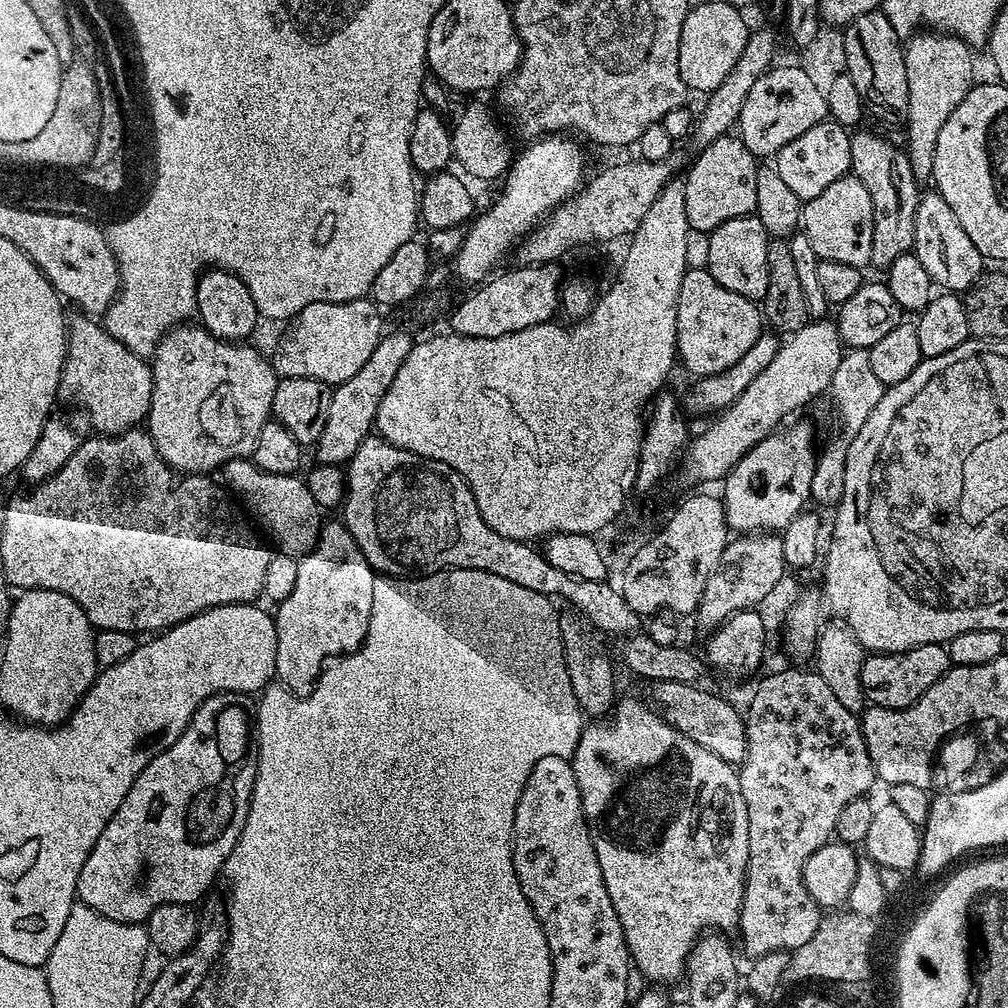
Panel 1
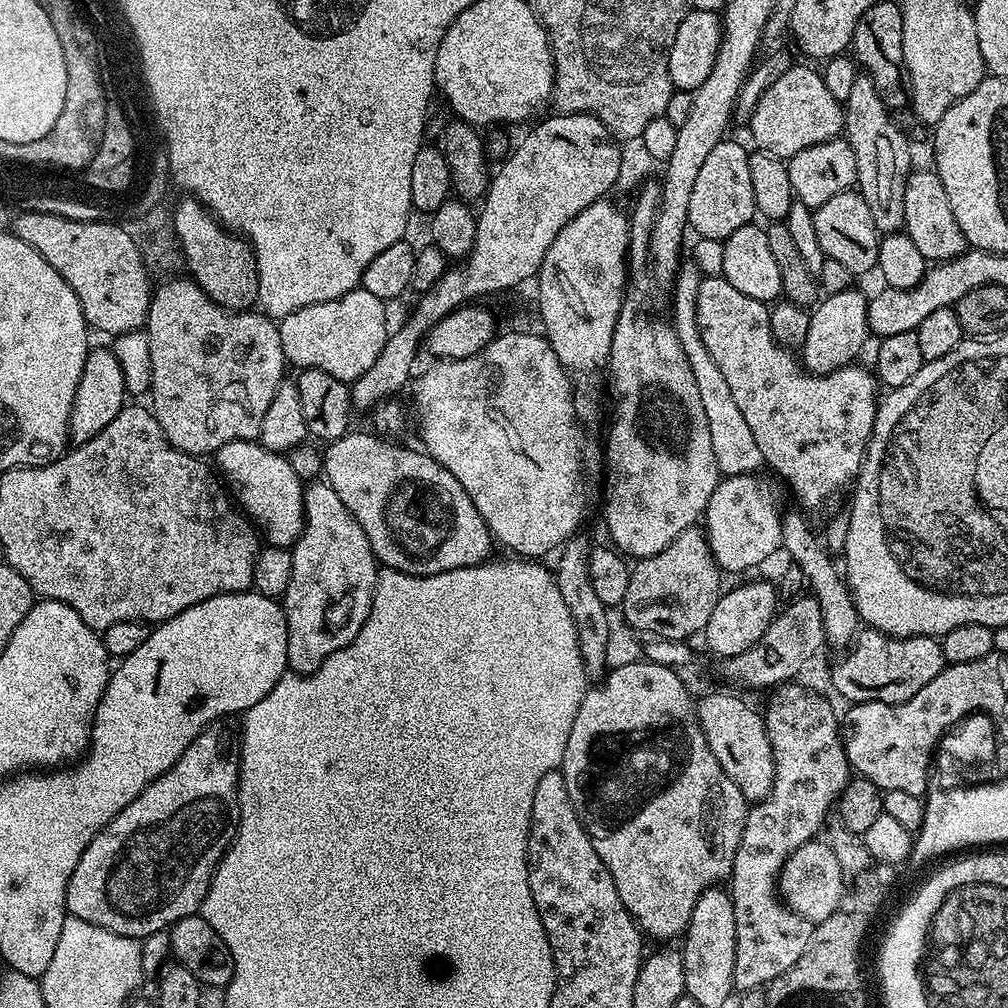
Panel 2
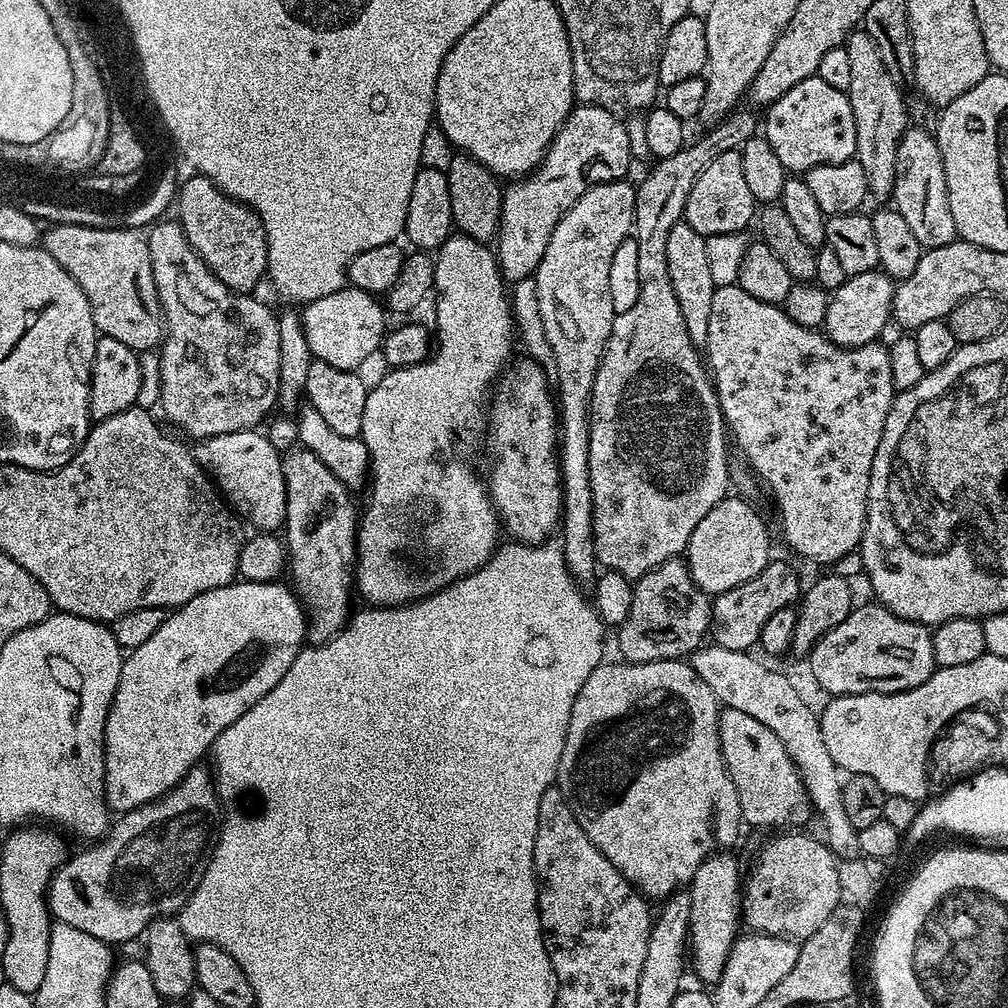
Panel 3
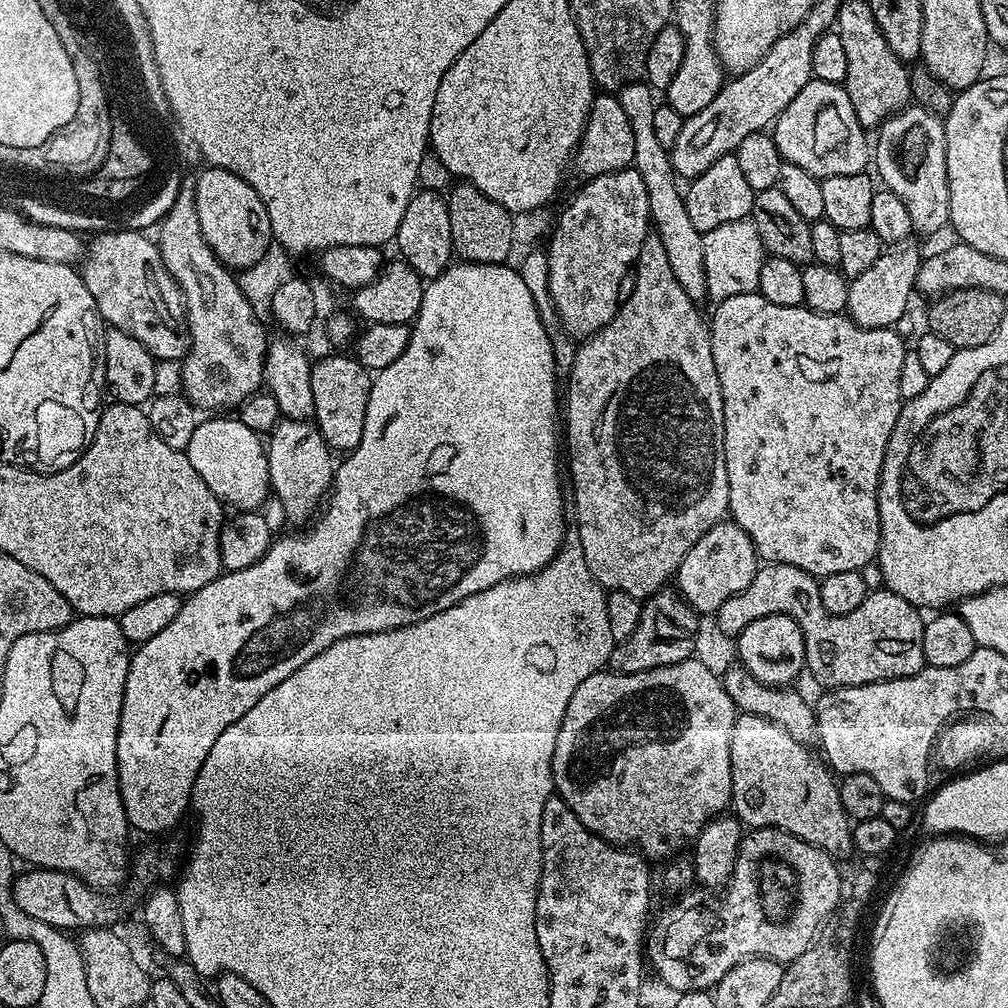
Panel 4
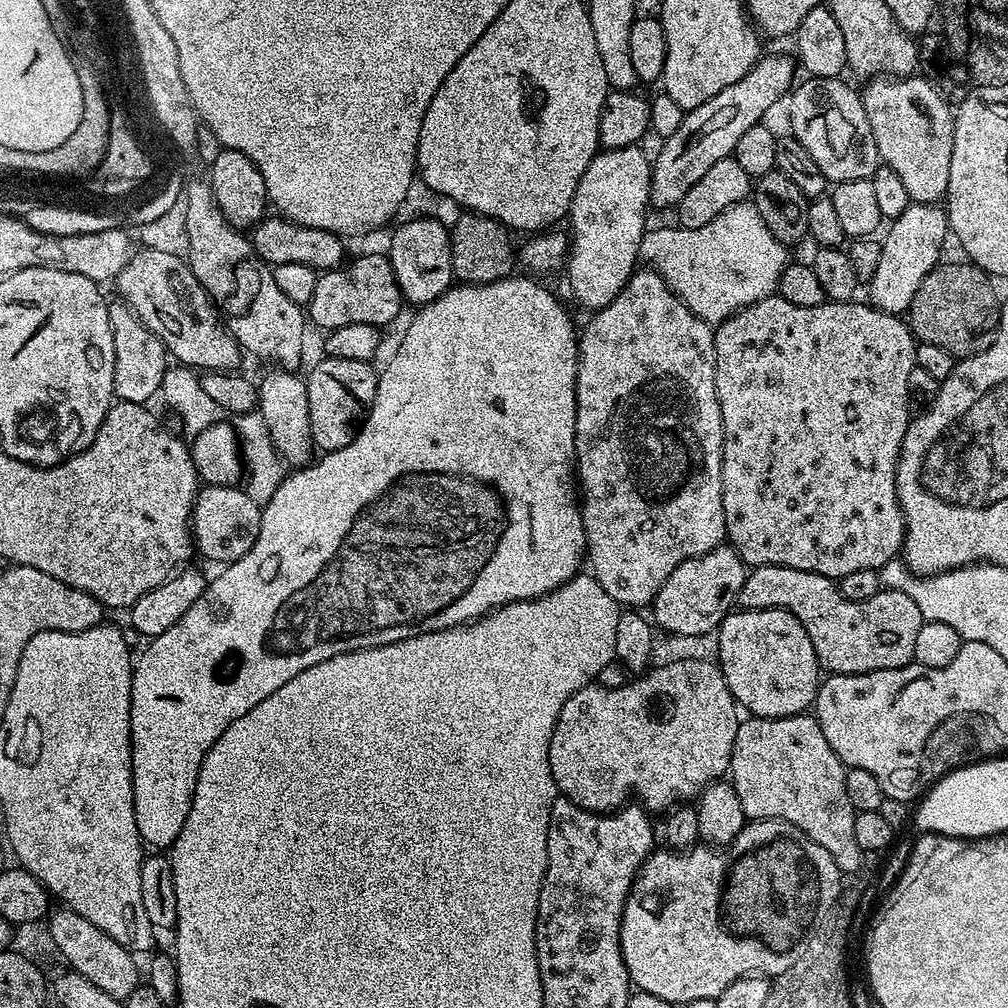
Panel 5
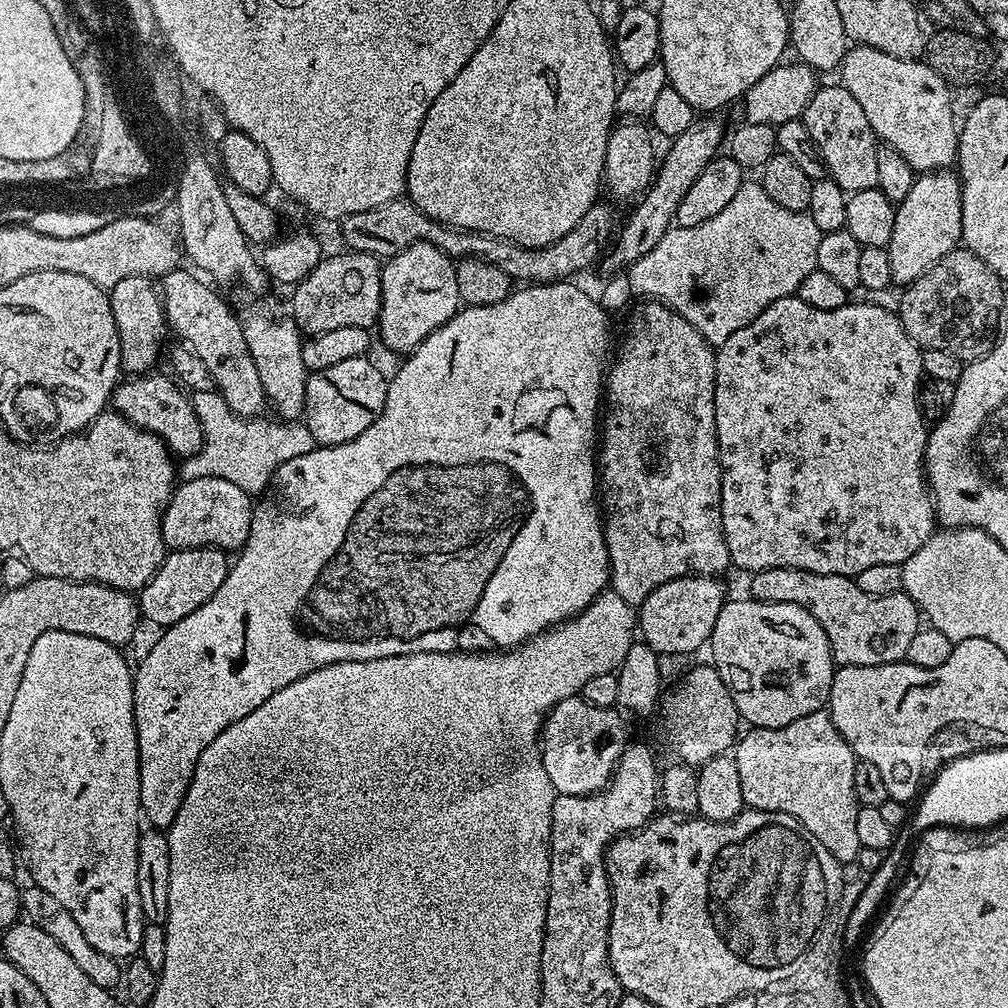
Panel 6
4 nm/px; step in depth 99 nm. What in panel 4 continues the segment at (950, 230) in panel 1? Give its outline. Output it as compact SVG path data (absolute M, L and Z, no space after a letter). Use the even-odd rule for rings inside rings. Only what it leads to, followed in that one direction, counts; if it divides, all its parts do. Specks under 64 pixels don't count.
M909 106L903 108L900 112L896 112L894 115L889 116L888 119L880 125L874 136L874 168L875 164L877 172L875 172L875 175L878 177L878 180L878 175L880 175L880 180L884 183L881 185L883 185L887 191L898 194L898 198L906 205L906 210L910 213L910 222L917 233L940 232L943 228L947 229L949 227L948 215L950 214L950 186L948 185L948 175L946 174L946 138L944 137L944 121L941 117L930 114L926 109L919 106Z

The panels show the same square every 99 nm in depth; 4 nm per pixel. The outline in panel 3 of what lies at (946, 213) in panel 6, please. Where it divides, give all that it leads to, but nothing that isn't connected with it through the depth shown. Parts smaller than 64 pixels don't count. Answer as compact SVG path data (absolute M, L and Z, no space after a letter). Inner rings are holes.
M873 270L847 277L844 284L834 290L834 295L828 301L823 331L828 339L833 340L840 348L857 348L879 341L880 331L890 324L892 295L895 293L896 284L885 272Z

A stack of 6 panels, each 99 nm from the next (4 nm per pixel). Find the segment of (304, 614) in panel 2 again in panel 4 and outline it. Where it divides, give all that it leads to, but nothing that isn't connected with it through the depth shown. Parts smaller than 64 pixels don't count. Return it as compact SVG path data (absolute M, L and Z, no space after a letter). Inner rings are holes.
M281 419L266 440L270 466L270 492L279 500L283 515L288 515L296 526L311 521L325 503L338 467L333 449L322 438L315 423L307 420Z

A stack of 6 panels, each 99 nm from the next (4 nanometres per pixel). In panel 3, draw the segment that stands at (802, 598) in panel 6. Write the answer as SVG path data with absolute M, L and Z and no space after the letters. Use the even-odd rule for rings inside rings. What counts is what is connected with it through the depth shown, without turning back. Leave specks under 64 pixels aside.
M773 559L762 574L754 574L750 582L742 582L742 586L734 586L734 590L726 590L712 600L711 639L716 646L726 647L727 650L747 652L755 649L760 642L762 626L766 626L766 618L780 608L795 605L801 595L802 583L796 577L795 570ZM871 603L853 607L851 614L816 644L814 667L818 683L829 697L914 690L937 669L929 625L903 620L883 604Z

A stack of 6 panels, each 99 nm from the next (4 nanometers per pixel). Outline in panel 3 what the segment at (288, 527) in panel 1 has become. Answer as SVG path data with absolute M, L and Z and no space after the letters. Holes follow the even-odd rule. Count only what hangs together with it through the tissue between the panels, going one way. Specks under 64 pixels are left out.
M263 431L218 434L199 441L195 447L191 449L194 459L200 463L201 468L210 473L223 499L245 521L248 519L256 527L253 529L264 534L283 529L286 518L286 492L282 453L268 441Z

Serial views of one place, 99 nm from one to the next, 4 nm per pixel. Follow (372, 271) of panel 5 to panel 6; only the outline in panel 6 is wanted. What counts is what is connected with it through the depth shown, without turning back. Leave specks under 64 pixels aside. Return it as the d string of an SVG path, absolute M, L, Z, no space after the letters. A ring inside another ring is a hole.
M344 250L341 256L321 259L307 278L291 289L292 321L305 337L317 336L326 330L342 326L362 326L371 329L380 319L382 306L382 264L365 252Z

